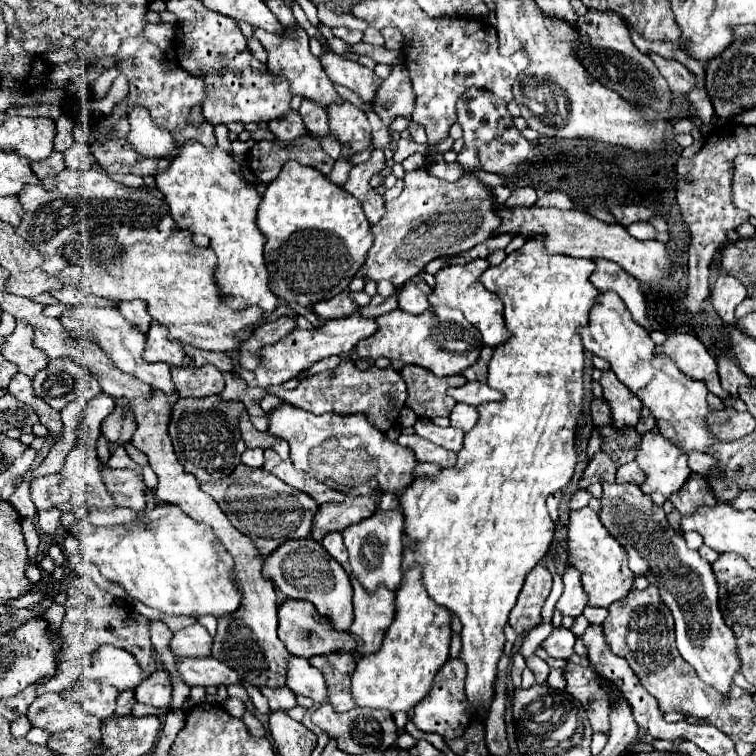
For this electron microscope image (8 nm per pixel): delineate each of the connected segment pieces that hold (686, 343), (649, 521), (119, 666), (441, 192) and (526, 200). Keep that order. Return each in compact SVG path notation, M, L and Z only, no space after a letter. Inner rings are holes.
M684 333L668 335L668 339L660 347L654 347L654 353L670 357L682 373L690 375L692 379L704 381L708 391L716 393L720 399L728 397L728 393L720 387L716 359L694 335L684 335Z
M604 485L600 521L626 549L632 573L646 577L658 587L662 601L670 607L680 655L696 669L704 683L712 685L724 701L728 701L734 675L740 671L742 663L736 651L736 637L718 609L718 587L710 563L704 561L698 551L688 549L684 539L674 533L664 509L654 505L638 485Z
M102 645L92 653L92 663L84 671L84 679L118 687L118 691L136 689L142 681L142 669L128 651L114 645Z
M424 169L408 171L404 177L404 191L400 193L400 197L386 203L386 215L376 225L372 225L374 245L366 257L366 263L360 267L360 275L362 279L370 279L376 283L388 279L390 283L394 283L394 287L402 287L406 281L420 275L420 271L432 259L444 255L458 255L462 251L472 249L474 245L492 237L492 231L498 225L500 225L500 217L496 215L494 199L490 197L486 185L480 179L466 175L454 183L448 183L438 177L432 177Z
M522 187L522 189L514 189L510 199L506 201L506 207L532 207L536 203L536 191L532 187Z

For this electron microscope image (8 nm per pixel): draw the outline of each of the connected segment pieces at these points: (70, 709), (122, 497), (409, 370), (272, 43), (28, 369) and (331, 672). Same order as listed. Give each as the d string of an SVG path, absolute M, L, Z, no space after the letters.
M44 693L42 697L34 699L30 709L32 713L28 713L28 717L32 727L42 727L50 733L74 729L76 715L80 713L80 707L74 701L58 693Z
M132 469L102 471L102 481L118 507L128 507L134 511L146 509L146 497L144 497L146 485L142 481L140 471Z
M406 365L400 375L408 385L406 407L410 407L422 419L450 417L450 411L456 401L450 399L446 391L450 387L462 387L466 383L462 375L436 377L418 365Z
M298 27L298 39L286 39L286 35L268 35L266 31L254 31L254 37L262 43L268 53L268 71L278 75L290 83L290 93L300 95L302 99L314 101L320 107L330 107L334 103L342 103L340 95L334 91L334 83L328 79L320 59L316 59L308 49L308 35L302 27Z
M16 323L14 333L6 337L2 355L28 377L34 377L40 369L48 365L48 357L32 345L32 331L28 323Z
M336 651L330 655L316 655L314 659L308 659L308 663L324 675L330 691L330 705L334 707L334 711L342 713L356 707L356 701L350 693L350 675L354 673L358 663L356 655Z

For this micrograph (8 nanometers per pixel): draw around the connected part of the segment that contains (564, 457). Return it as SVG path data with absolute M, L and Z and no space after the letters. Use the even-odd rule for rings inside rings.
M526 241L518 251L510 253L500 265L490 267L484 275L482 275L482 283L488 291L496 293L502 301L504 301L504 315L506 315L506 327L512 333L508 341L500 343L498 347L494 347L494 355L488 363L488 385L502 391L504 399L498 403L482 403L478 405L478 423L474 425L472 431L468 431L464 435L464 447L458 453L458 459L452 467L446 467L438 477L420 477L412 483L410 489L406 489L406 493L400 499L400 509L404 513L404 533L412 539L412 545L408 549L404 549L404 561L402 561L402 569L406 571L412 563L418 563L422 567L422 583L428 591L428 595L438 603L444 605L446 609L450 609L452 613L458 615L458 619L462 621L462 653L460 657L464 659L466 667L468 667L468 677L466 677L466 695L468 701L472 703L474 709L478 709L482 703L490 703L494 699L494 677L496 677L496 665L498 659L502 657L502 647L504 647L504 633L502 627L508 623L508 615L512 611L512 607L516 605L518 593L524 585L526 575L540 563L540 559L548 553L552 537L554 537L554 521L548 515L546 509L546 497L554 491L560 491L572 477L574 467L576 467L576 451L574 451L574 427L576 421L580 419L582 413L582 375L584 375L584 347L582 347L582 339L578 335L578 329L584 327L588 323L588 313L590 313L590 305L594 301L594 297L598 295L598 291L592 287L590 283L590 275L594 271L594 263L590 263L588 259L574 259L574 257L566 257L566 255L550 255L544 247L542 241Z

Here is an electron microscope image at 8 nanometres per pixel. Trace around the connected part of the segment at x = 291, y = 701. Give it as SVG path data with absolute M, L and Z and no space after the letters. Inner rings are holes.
M262 687L260 689L268 701L270 701L270 709L292 709L296 707L296 695L288 689L288 687L278 687L278 689L270 689L270 687Z

